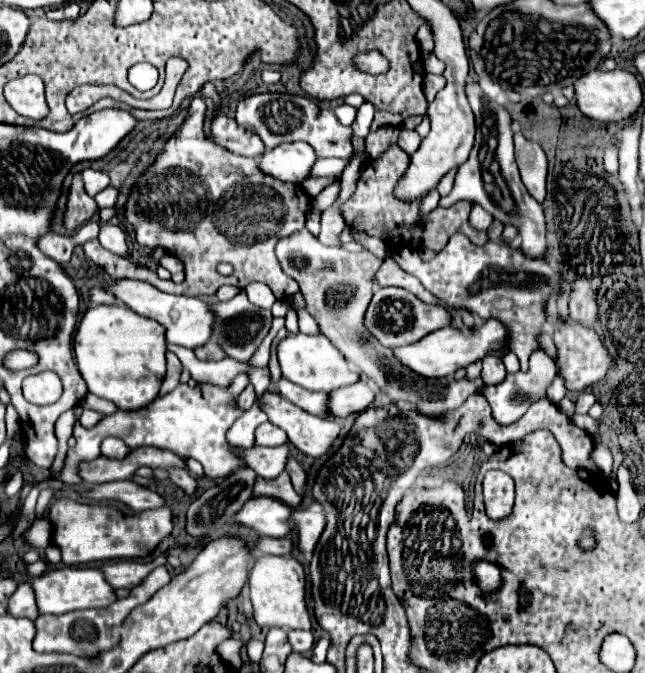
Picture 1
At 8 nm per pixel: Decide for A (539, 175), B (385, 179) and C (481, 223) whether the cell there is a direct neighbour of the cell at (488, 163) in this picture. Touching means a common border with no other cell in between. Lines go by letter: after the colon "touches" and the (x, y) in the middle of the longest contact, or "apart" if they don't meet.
A: touches (519, 172)
B: touches (455, 202)
C: touches (484, 209)

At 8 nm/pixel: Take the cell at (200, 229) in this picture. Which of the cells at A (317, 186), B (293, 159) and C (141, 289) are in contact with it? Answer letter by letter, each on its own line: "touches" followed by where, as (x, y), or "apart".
A: touches (305, 192)
B: touches (274, 176)
C: touches (195, 296)

